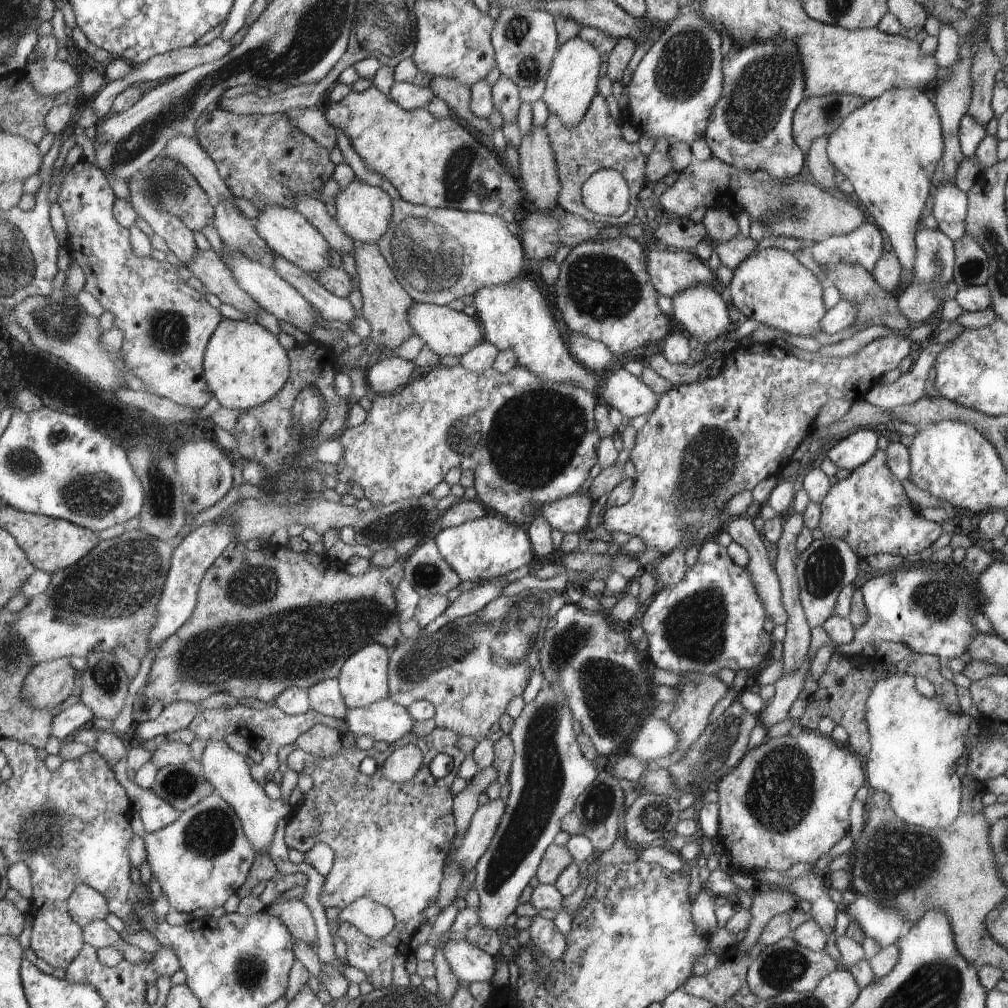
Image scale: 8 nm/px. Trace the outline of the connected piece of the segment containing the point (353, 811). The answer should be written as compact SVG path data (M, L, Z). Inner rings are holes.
M436 727L424 737L413 732L405 734L396 743L391 742L385 751L343 747L337 755L323 758L299 748L287 758L288 768L298 774L308 774L313 786L302 793L300 803L289 814L285 843L289 849L294 848L300 853L315 843L324 843L335 854L332 868L322 884L319 901L325 908L343 909L360 897L366 897L386 906L395 916L394 930L380 940L368 938L350 923L342 923L335 930L347 944L345 963L366 974L366 981L372 989L404 988L410 984L408 972L404 970L411 949L408 938L412 938L412 934L427 920L422 911L436 900L444 880L446 855L456 837L450 784L456 778L456 769L465 759L457 745L460 737L459 732ZM408 743L414 743L422 751L420 770L410 780L401 783L385 779L382 764L398 745ZM440 752L452 756L453 769L446 777L437 779L428 766ZM366 756L377 762L371 775L359 769ZM314 820L320 822L316 835L312 828Z

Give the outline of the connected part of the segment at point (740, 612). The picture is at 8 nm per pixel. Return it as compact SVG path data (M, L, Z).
M716 541L703 542L698 549L697 562L687 570L685 577L674 586L656 592L650 604L638 616L642 630L648 637L646 654L654 666L678 674L692 671L716 674L722 668L731 668L734 672L752 670L773 650L774 644L773 638L766 638L762 634L767 614L753 578L749 570L734 563L726 547L718 545Z

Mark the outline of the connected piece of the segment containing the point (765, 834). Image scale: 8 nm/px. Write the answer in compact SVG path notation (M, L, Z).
M804 730L798 736L788 734L778 738L767 738L760 746L750 749L744 755L744 758L717 782L720 830L718 830L716 838L727 848L727 854L732 862L731 866L734 873L752 874L758 869L784 873L797 862L804 862L804 864L808 862L808 864L814 865L822 854L828 853L837 842L840 842L844 836L849 834L850 805L856 792L864 785L867 785L867 778L866 774L864 774L864 766L862 766L858 756L854 752L844 749L831 737L824 737L816 730Z

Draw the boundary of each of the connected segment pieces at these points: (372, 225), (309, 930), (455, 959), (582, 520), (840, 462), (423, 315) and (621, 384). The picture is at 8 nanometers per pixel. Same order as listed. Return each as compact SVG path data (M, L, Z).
M354 179L341 191L336 198L338 224L354 241L377 244L385 236L393 218L393 199L381 188L371 187Z
M303 898L284 900L266 909L269 915L281 919L293 937L293 942L317 943L318 928Z
M445 939L442 952L451 971L459 983L473 983L474 981L491 982L496 972L496 958L486 953L484 949L475 947L466 939Z
M574 493L566 498L558 499L549 505L544 505L540 509L537 518L546 521L553 529L560 532L581 533L588 528L588 518L592 510L592 500L587 493Z
M859 429L854 434L838 441L826 452L826 456L838 468L857 469L868 462L878 450L876 445L880 434L874 429Z
M416 303L409 310L410 323L416 334L426 343L434 354L439 357L456 357L459 359L469 353L482 340L482 329L474 316L466 316L463 311L457 311L450 306Z
M623 367L609 373L600 391L602 403L609 409L616 408L625 420L635 416L650 416L660 404L660 396L650 390L640 377L636 377Z

